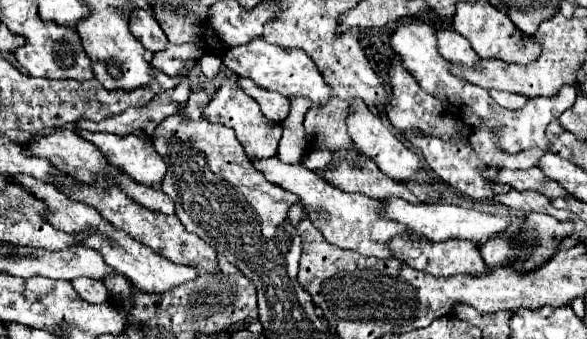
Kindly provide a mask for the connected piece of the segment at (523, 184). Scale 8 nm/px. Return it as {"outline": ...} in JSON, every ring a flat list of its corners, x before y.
{"outline":[[488,168,484,174,488,176,488,180,510,184,516,190,534,190,534,192,544,194,546,198,560,198,560,196,568,194,568,192,564,192,564,188,560,188,560,184,556,184,554,180,548,180,548,176,544,176,544,172,540,172,540,168,498,170,496,176,494,176,492,168]]}

